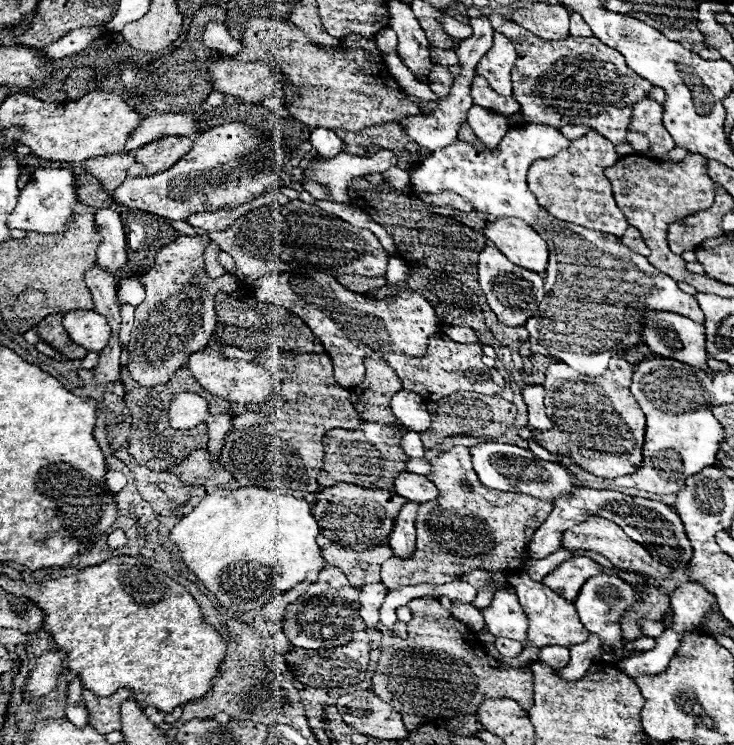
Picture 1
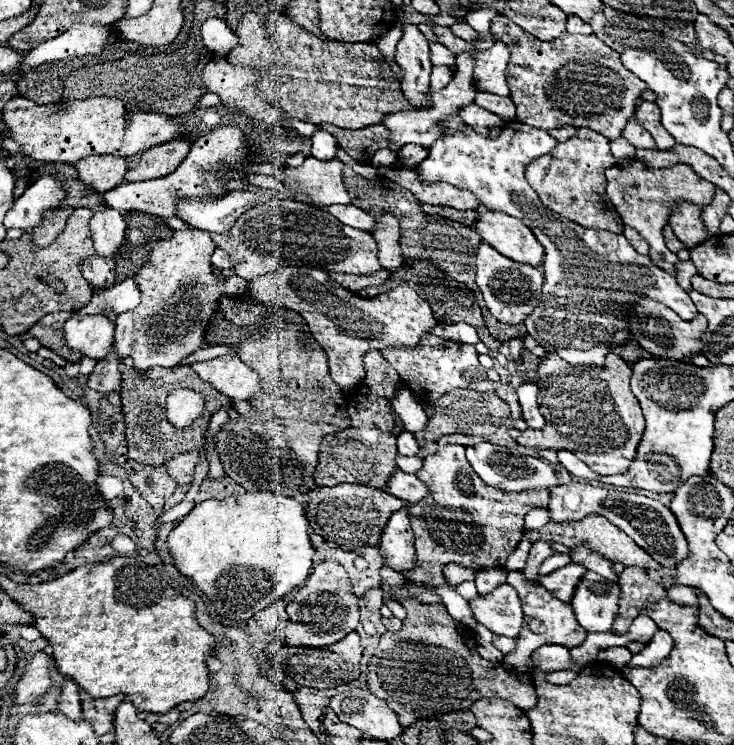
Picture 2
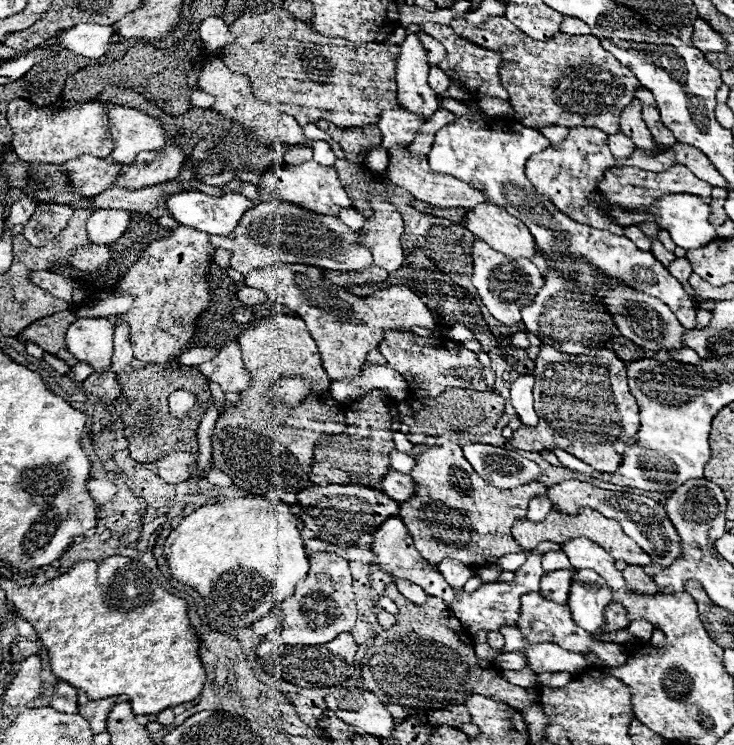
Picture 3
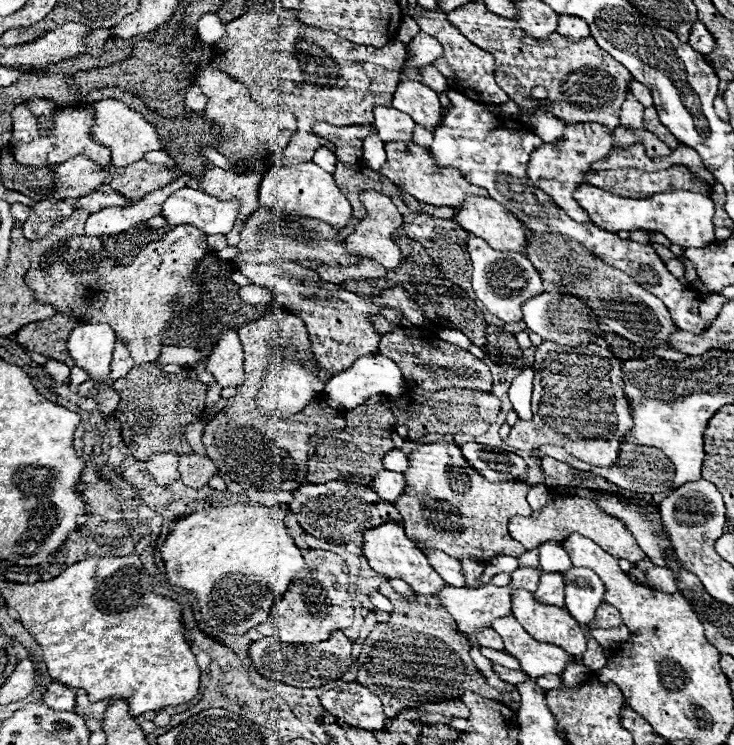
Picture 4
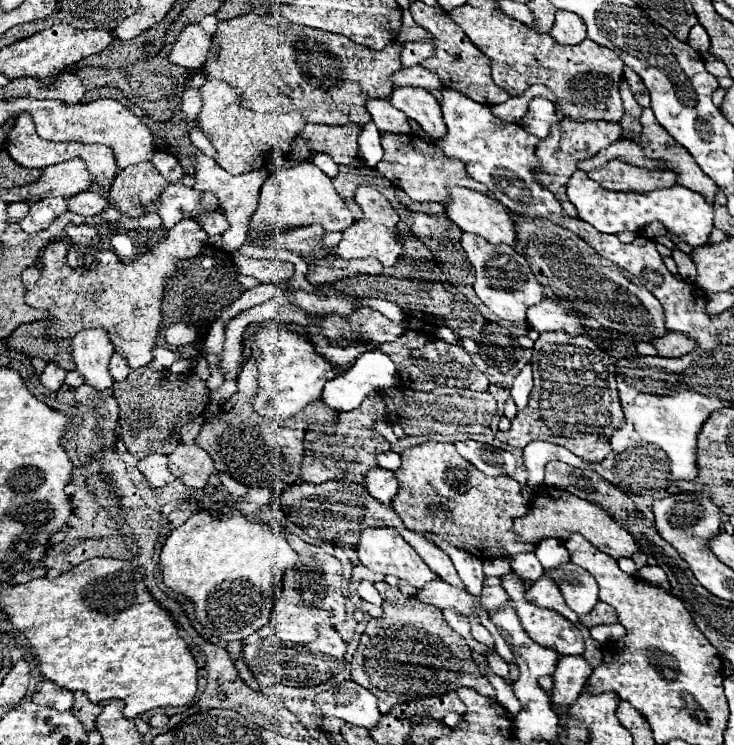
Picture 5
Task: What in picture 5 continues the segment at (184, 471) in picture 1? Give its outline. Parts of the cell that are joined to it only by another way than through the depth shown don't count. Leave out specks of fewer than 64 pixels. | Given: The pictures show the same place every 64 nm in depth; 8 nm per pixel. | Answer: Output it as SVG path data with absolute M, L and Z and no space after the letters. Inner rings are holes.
M152 454L148 458L142 458L138 460L138 466L136 466L142 476L146 478L146 482L152 486L152 488L160 488L172 480L176 480L170 470L168 470L168 458L162 456L162 454Z

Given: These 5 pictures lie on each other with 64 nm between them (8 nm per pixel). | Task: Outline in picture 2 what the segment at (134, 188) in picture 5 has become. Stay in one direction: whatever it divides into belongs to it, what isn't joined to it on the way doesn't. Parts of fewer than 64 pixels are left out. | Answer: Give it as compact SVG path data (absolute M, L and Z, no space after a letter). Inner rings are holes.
M180 140L154 146L142 152L140 164L134 170L128 170L124 180L136 182L136 180L154 180L160 176L168 176L172 174L174 168L180 166L188 150L190 150L190 142L180 142Z

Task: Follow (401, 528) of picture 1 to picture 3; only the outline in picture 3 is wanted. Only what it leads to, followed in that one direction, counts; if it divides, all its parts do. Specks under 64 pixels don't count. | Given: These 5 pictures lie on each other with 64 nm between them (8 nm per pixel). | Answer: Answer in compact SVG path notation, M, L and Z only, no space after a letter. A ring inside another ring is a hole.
M394 516L394 518L384 520L384 522L374 530L370 550L372 550L372 554L374 554L374 564L376 564L382 572L386 572L386 574L390 574L390 576L394 576L394 578L410 580L412 584L420 586L426 594L442 598L448 606L452 604L452 600L454 600L454 588L446 584L446 580L442 578L442 574L434 574L434 568L428 566L428 562L418 554L418 550L414 548L412 538L410 538L410 534L408 534L408 530L406 530L406 526L404 526L404 522L402 522L400 516Z

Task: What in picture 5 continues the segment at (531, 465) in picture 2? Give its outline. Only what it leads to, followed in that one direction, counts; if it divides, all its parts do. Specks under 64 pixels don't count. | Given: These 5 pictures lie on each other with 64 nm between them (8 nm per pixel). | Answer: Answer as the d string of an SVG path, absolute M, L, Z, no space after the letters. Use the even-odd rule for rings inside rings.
M474 440L454 442L454 446L460 452L460 456L464 456L470 464L474 464L486 476L496 478L502 474L512 474L516 470L516 458L506 450L494 448L484 442L474 442Z

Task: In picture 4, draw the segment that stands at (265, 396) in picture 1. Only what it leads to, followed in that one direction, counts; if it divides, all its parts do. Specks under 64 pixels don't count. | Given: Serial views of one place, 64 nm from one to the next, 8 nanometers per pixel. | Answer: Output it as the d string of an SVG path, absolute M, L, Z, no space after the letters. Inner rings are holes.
M226 330L226 334L218 340L218 346L206 360L206 368L222 386L240 386L244 380L242 362L244 354L238 330Z

